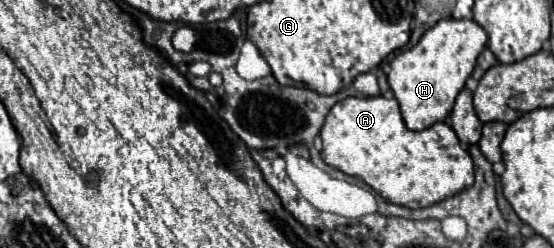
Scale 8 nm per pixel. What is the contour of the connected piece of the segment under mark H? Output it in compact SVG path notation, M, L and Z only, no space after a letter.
M447 18L429 28L413 48L399 52L391 60L387 80L409 130L425 130L431 124L445 120L485 46L487 34L475 20Z

